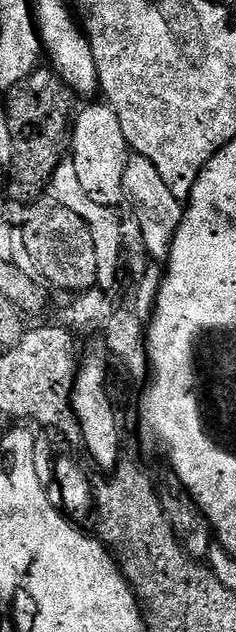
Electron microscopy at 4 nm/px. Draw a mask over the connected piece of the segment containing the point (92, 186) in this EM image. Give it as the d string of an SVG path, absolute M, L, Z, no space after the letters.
M106 103L100 105L88 105L84 110L75 114L72 123L72 136L70 138L70 160L74 163L74 172L78 174L78 180L82 183L82 187L86 191L86 195L90 195L90 199L94 199L94 203L102 203L102 207L111 209L119 206L120 200L125 200L124 191L124 175L126 173L126 163L130 156L128 140L126 135L122 135L122 123L118 123L118 115Z

